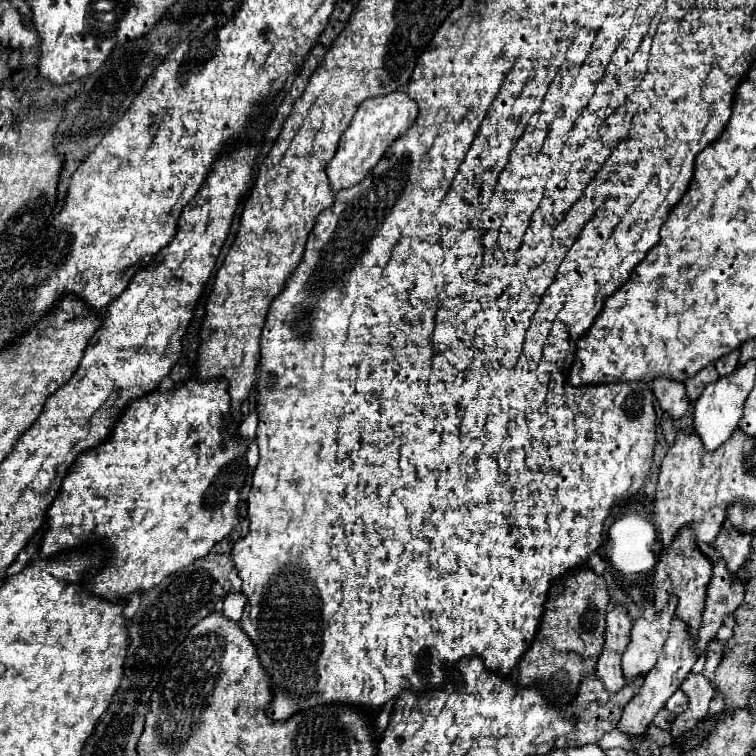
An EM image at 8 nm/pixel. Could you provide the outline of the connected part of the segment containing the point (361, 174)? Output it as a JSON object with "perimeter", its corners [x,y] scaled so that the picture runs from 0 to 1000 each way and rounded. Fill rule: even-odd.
{"perimeter":[[[519,122],[513,127],[481,132],[474,140],[474,148],[468,151],[468,159],[463,161],[460,172],[452,177],[444,206],[434,217],[431,230],[437,235],[439,254],[444,257],[447,251],[479,241],[479,235],[484,235],[484,230],[489,230],[489,225],[505,212],[505,206],[524,188],[524,183],[529,183],[537,175],[537,169],[548,164],[550,153],[553,153],[553,140],[548,132],[540,130],[537,122]]]}

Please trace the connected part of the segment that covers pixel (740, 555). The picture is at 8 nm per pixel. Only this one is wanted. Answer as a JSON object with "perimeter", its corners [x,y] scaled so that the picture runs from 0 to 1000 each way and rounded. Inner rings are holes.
{"perimeter":[[[955,698],[944,722],[926,720],[926,728],[934,738],[939,738],[942,746],[947,746],[950,741],[958,741],[966,762],[974,762],[974,757],[979,757],[992,730],[992,714],[995,714],[992,706],[979,706],[974,701]]]}

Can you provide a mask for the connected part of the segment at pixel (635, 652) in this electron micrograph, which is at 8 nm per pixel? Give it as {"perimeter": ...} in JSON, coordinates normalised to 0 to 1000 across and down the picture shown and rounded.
{"perimeter":[[[886,788],[881,804],[865,815],[865,820],[844,817],[836,828],[833,852],[823,868],[823,892],[828,899],[854,894],[876,862],[876,854],[884,844],[886,825],[894,807],[894,791]]]}

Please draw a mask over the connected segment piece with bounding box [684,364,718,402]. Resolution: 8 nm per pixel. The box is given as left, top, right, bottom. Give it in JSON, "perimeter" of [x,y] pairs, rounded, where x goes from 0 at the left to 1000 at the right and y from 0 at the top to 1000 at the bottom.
{"perimeter":[[[939,481],[939,484],[934,484],[934,489],[926,489],[918,500],[913,500],[913,503],[907,503],[905,508],[907,508],[907,519],[910,519],[910,529],[913,532],[918,532],[926,521],[929,521],[929,516],[939,508],[939,505],[947,505],[950,503],[950,492],[947,492],[947,487],[944,487],[944,481]]]}

